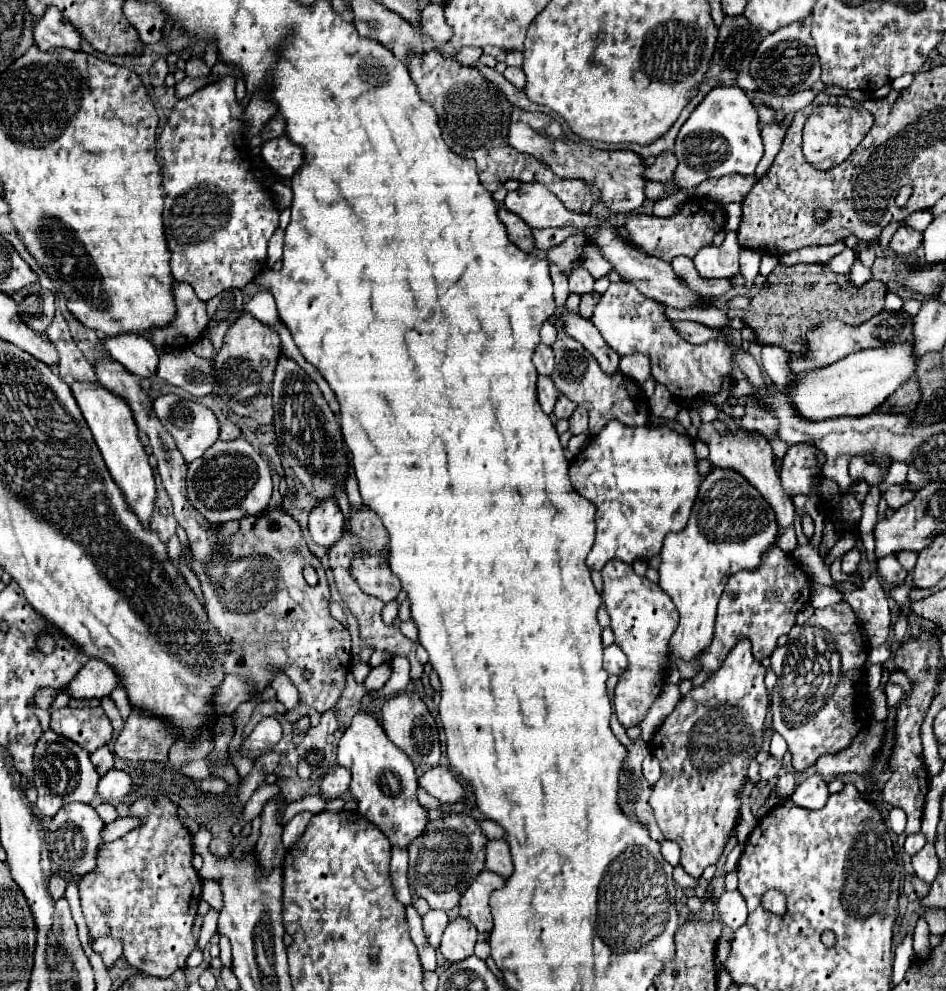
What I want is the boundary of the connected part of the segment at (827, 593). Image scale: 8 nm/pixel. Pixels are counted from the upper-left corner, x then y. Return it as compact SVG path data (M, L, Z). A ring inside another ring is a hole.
M814 584L812 586L812 600L810 600L812 606L816 606L816 598L818 598L820 608L826 608L832 602L842 602L844 600L844 596L842 596L842 592L838 588L824 586L824 584Z

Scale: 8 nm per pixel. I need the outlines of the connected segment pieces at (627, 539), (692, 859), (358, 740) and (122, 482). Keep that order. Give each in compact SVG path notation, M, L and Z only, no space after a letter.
M608 422L570 464L572 486L598 508L596 542L586 556L588 568L602 570L614 558L632 564L638 558L658 556L664 536L684 530L688 522L702 482L696 462L692 440L668 426L630 428Z
M740 638L728 652L728 658L722 662L720 670L716 670L700 688L692 688L686 694L650 742L650 752L662 764L662 776L652 788L650 806L654 808L656 822L664 836L682 848L680 866L692 878L700 878L710 864L718 862L736 826L740 812L740 790L748 780L748 762L762 746L762 728L770 702L764 676L766 668L752 656L750 640Z
M358 712L352 718L338 742L338 762L352 772L350 792L358 800L358 812L376 824L392 844L406 848L416 836L424 832L428 814L416 800L418 782L414 764L386 738L384 728L372 714Z
M70 382L70 390L82 410L82 416L92 430L92 436L100 448L100 454L114 478L114 482L120 486L122 494L126 496L128 506L134 510L134 514L140 518L144 526L150 524L150 516L154 512L154 500L156 500L156 482L152 468L148 464L148 454L138 438L138 426L134 422L130 406L124 402L122 396L114 394L112 390L104 388L100 382Z

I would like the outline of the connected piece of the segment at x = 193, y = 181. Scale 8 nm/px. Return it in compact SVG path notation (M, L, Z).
M226 76L222 78L220 82L212 84L212 86L204 86L200 90L196 90L192 96L180 100L168 120L166 120L166 126L156 142L156 152L158 152L158 164L162 166L162 176L164 176L164 190L166 190L166 198L164 198L164 230L166 230L166 240L168 240L168 248L172 252L172 262L170 262L170 268L172 268L172 274L174 274L174 280L176 282L188 282L194 292L198 294L200 300L208 302L210 298L214 298L216 294L224 292L224 290L230 290L230 288L244 288L248 282L252 282L262 270L264 270L264 264L266 264L266 246L268 246L268 240L272 238L274 230L278 228L278 208L274 204L274 196L270 192L266 192L266 188L262 186L260 180L256 180L248 160L246 160L246 152L244 152L244 120L242 120L242 114L244 114L244 106L236 100L236 78L234 76Z

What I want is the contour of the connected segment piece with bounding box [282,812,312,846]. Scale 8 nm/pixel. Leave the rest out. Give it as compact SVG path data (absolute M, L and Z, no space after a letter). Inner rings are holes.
M302 812L302 814L294 816L294 818L284 826L284 834L282 834L284 846L292 846L292 842L298 842L298 838L300 838L302 832L306 830L310 818L312 818L312 812Z

